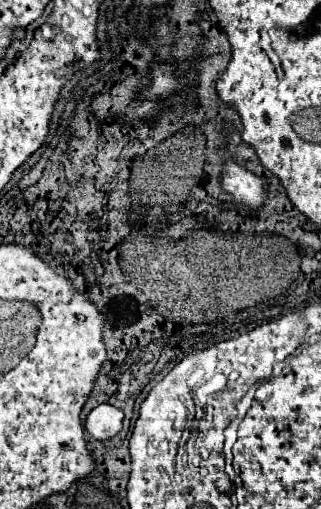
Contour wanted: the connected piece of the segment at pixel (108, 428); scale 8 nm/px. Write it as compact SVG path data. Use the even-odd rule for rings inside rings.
M101 403L99 407L95 407L89 413L89 417L85 421L85 429L95 439L107 441L121 431L121 423L123 423L123 411L109 403Z

